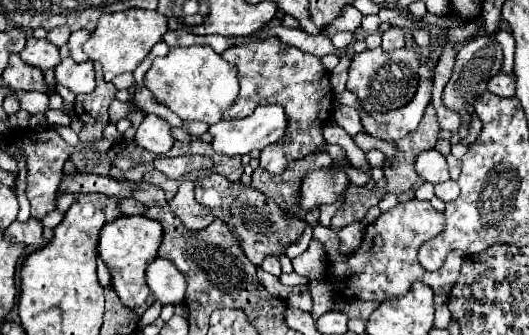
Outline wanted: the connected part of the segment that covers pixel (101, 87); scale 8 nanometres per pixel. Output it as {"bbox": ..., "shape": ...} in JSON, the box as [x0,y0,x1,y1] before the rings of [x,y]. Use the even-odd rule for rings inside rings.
{"bbox":[73,63,117,143],"shape":[[[95,63],[95,79],[97,79],[95,91],[87,93],[87,95],[77,95],[77,99],[73,103],[77,117],[85,123],[85,131],[79,133],[83,143],[101,139],[101,131],[109,123],[109,117],[107,117],[109,103],[115,99],[115,93],[117,93],[115,85],[107,83],[103,79],[99,63]]]}

